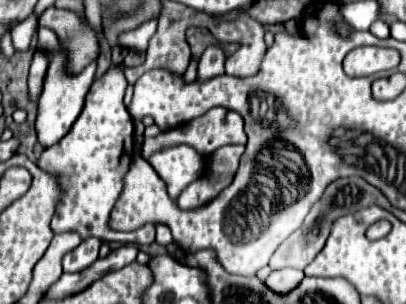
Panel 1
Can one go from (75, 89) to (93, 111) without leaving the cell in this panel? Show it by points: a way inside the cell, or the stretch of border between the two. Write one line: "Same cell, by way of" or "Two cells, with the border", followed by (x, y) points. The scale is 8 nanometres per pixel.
Two cells, with the border (44, 149), (57, 145), (70, 132), (72, 125), (78, 120), (84, 108), (86, 95), (95, 79)

